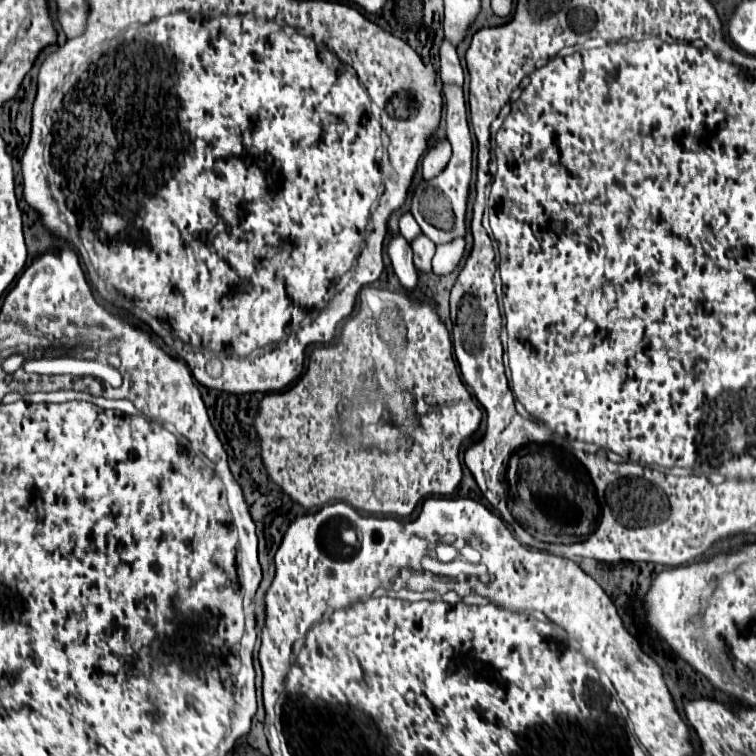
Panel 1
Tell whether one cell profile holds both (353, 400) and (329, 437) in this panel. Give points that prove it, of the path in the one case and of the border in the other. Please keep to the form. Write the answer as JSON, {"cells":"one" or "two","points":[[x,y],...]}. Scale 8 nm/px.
{"cells":"one","points":[[341,421]]}

